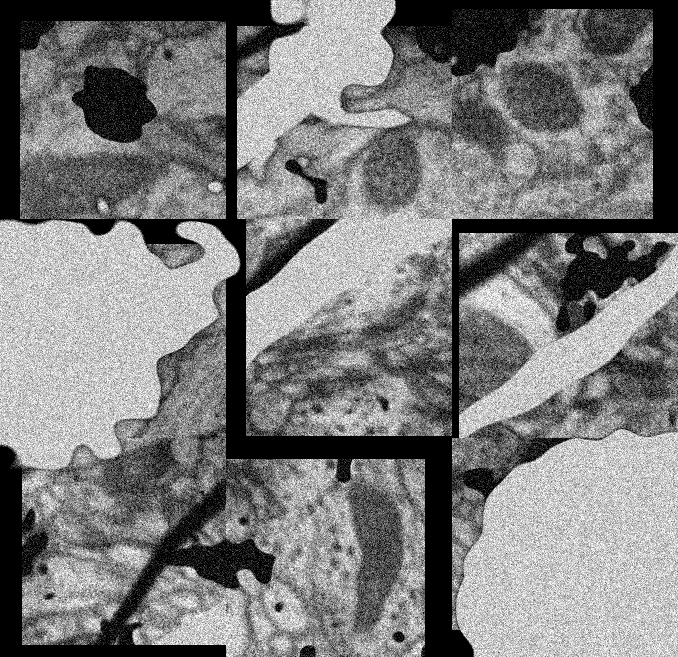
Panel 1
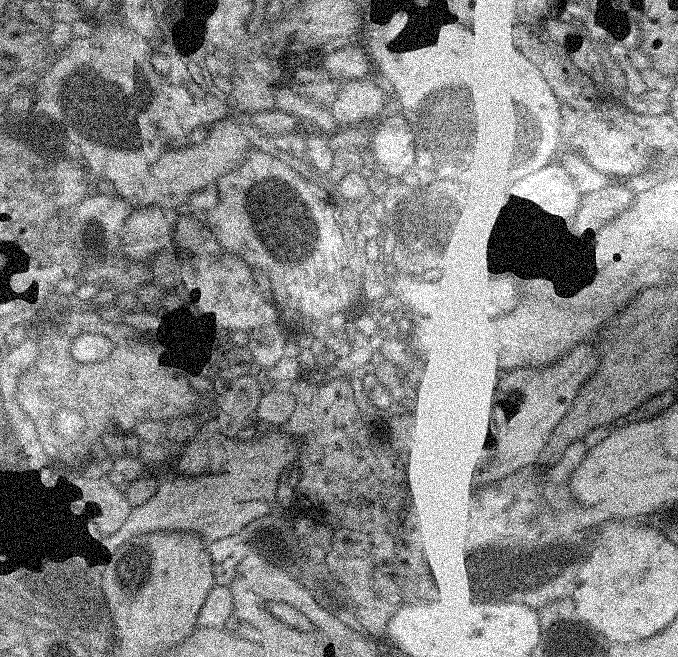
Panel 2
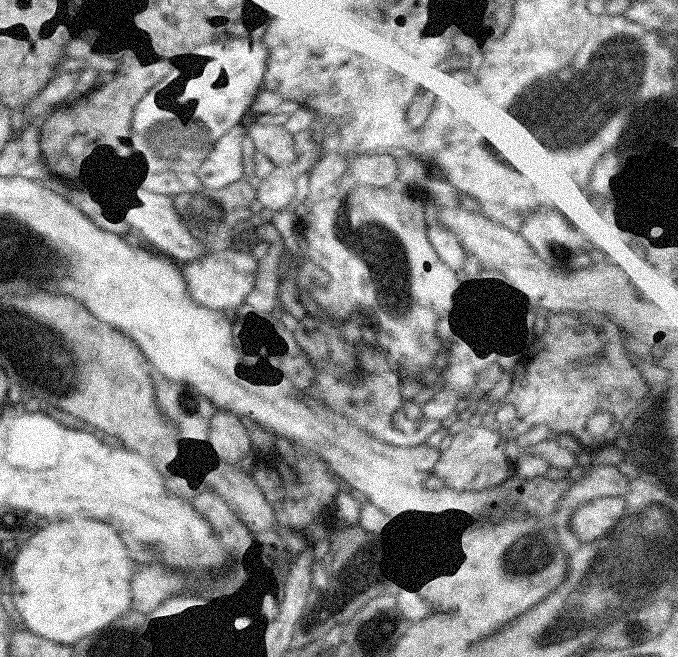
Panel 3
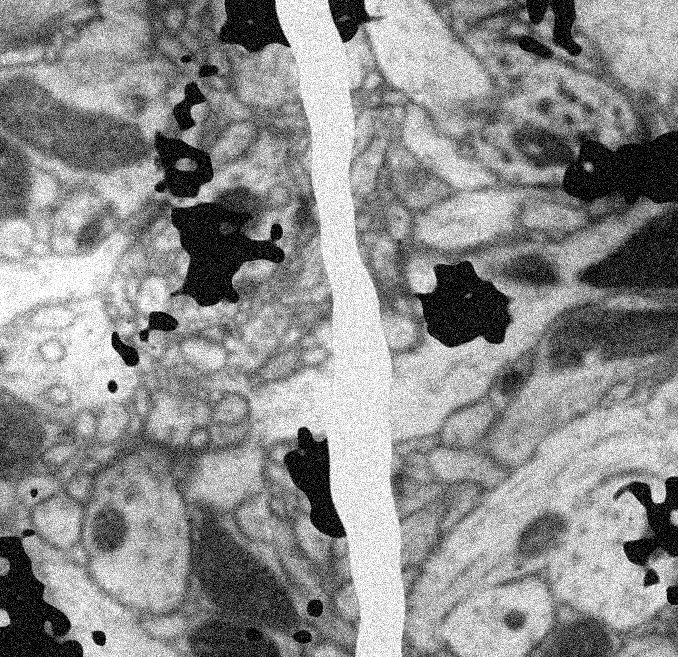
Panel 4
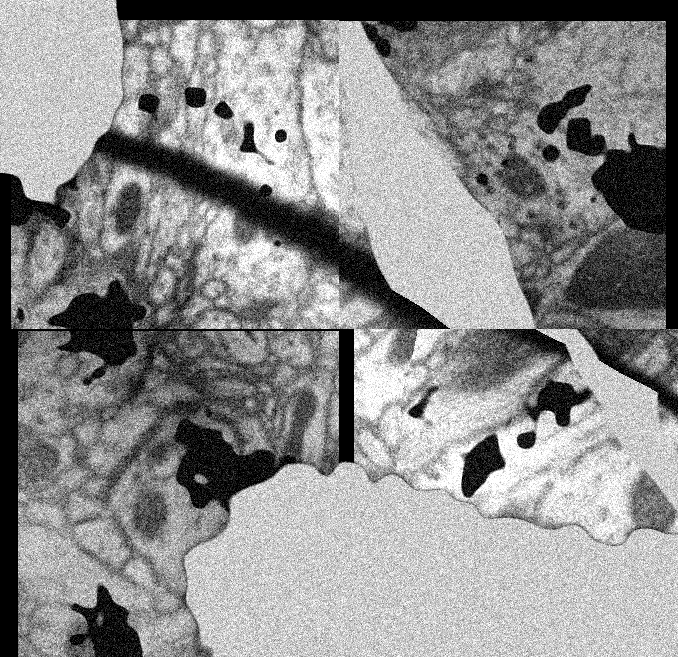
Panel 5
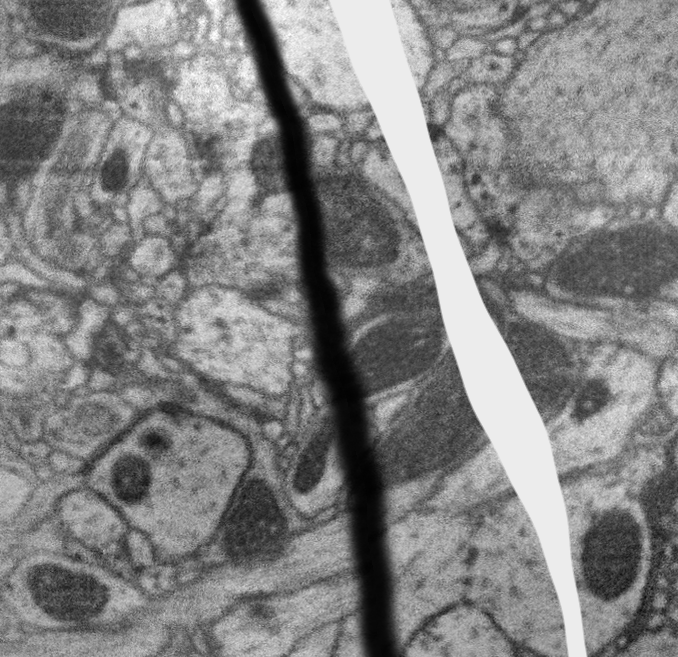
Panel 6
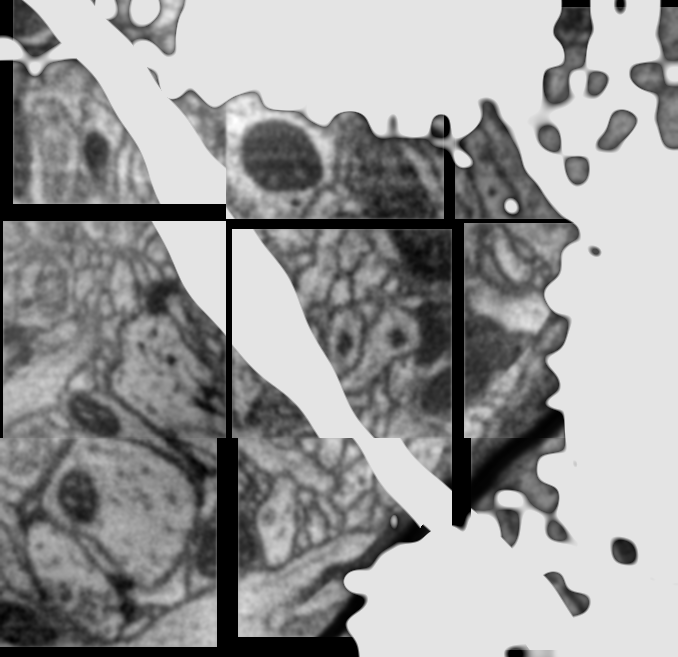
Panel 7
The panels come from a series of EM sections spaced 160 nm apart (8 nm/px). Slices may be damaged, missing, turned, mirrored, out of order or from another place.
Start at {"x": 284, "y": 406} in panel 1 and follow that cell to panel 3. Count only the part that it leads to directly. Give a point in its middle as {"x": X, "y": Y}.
{"x": 419, "y": 459}

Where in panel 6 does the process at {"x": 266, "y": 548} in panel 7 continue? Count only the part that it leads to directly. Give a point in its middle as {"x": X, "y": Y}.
{"x": 326, "y": 460}

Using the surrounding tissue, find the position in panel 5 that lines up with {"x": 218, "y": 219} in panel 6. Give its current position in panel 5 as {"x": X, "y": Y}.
{"x": 210, "y": 233}

